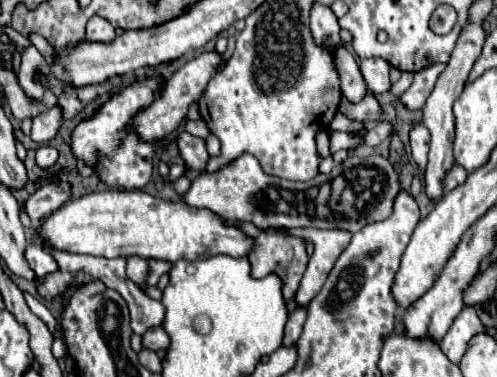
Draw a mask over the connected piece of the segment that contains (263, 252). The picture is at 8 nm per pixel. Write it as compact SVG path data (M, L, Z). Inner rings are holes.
M277 231L261 233L249 253L251 277L261 279L275 273L283 281L283 299L289 303L307 269L307 251L303 239L287 237Z

